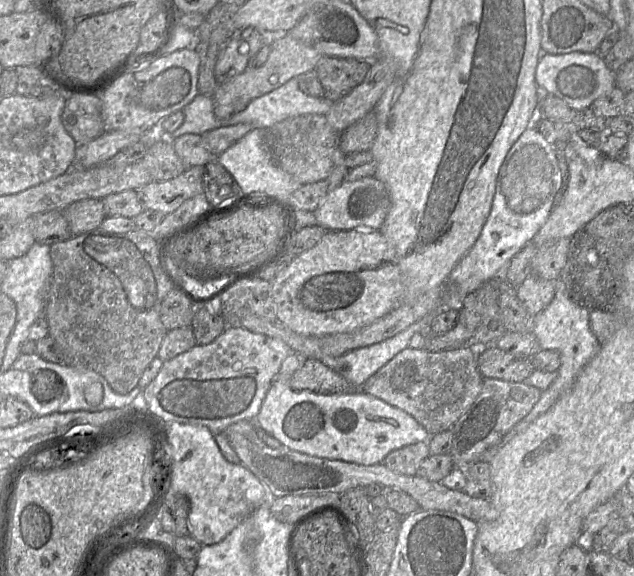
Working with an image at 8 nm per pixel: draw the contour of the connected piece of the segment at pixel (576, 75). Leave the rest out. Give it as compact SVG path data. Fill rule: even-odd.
M571 52L566 54L541 54L535 71L535 81L542 95L552 95L563 100L574 111L592 108L593 102L606 96L615 88L615 73L611 71L598 53Z

